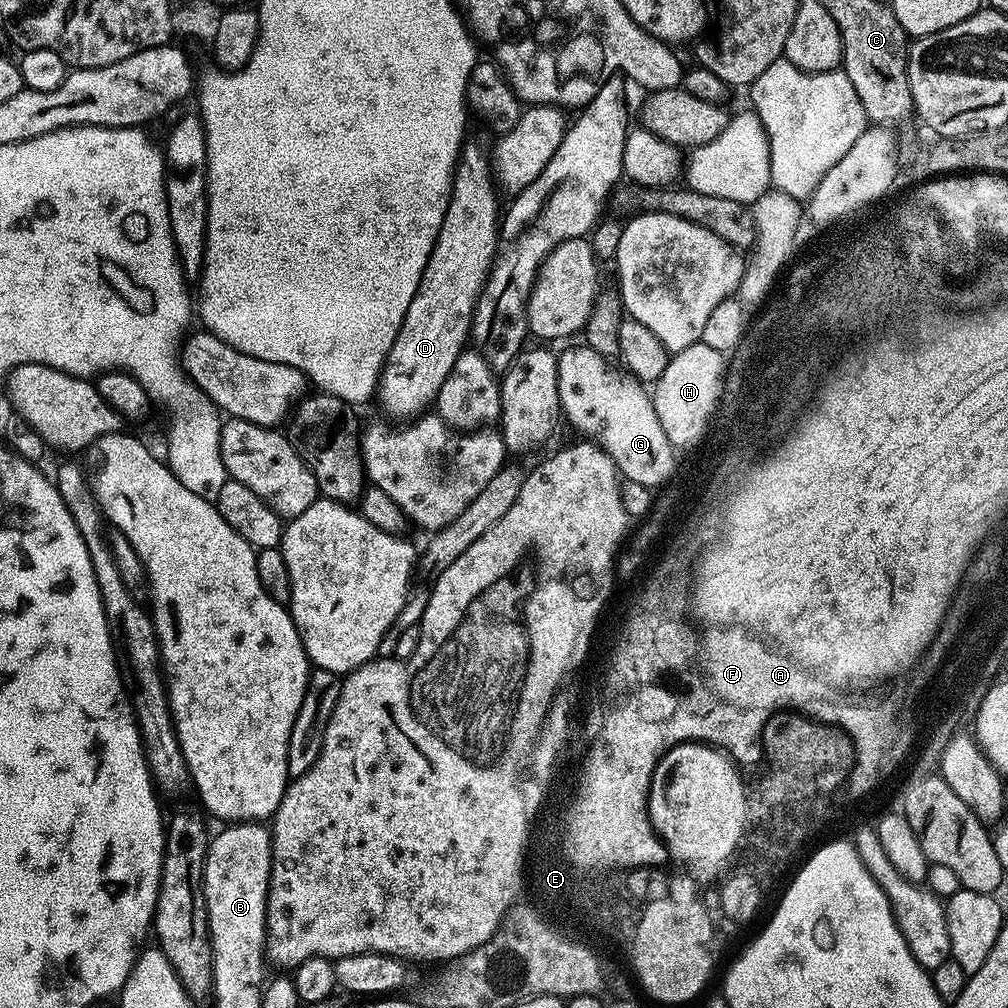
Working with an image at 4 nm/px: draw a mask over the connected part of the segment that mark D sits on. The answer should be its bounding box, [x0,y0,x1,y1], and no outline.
[378,147,498,420]

